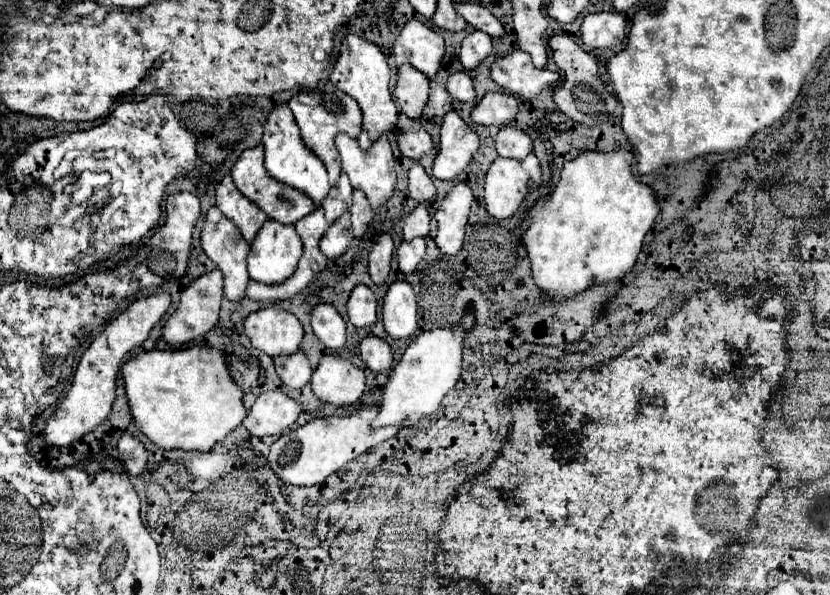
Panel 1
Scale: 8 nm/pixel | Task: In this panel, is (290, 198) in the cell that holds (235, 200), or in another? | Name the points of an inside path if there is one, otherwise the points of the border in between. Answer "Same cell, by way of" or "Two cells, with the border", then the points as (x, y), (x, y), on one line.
Two cells, with the border (230, 172), (237, 189), (247, 199), (253, 201), (257, 207), (260, 207), (262, 212), (267, 214), (268, 218)

